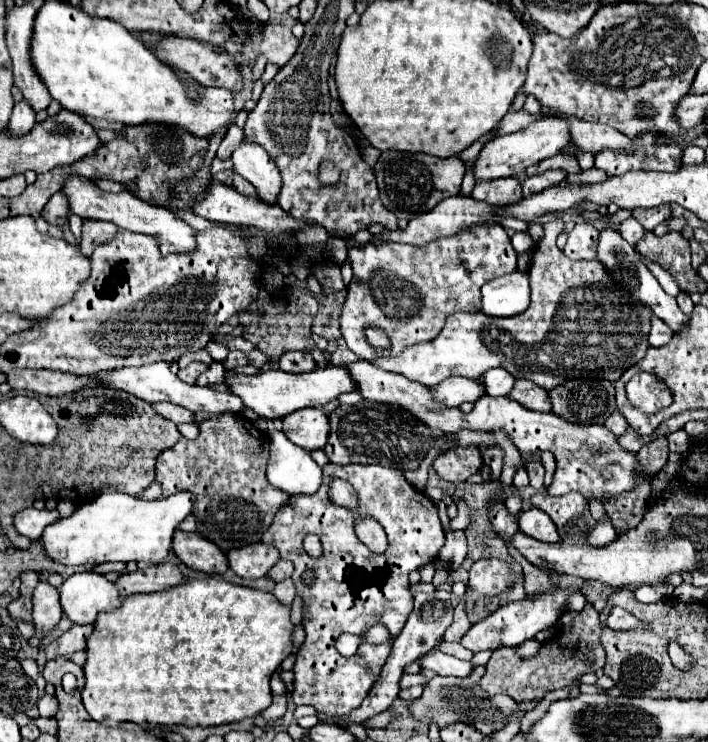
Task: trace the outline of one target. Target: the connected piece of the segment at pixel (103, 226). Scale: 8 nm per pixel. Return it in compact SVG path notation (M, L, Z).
M84 221L82 225L82 239L80 239L80 251L90 257L94 247L108 243L110 239L114 239L114 235L118 233L118 227L114 227L114 223L106 223L106 221Z

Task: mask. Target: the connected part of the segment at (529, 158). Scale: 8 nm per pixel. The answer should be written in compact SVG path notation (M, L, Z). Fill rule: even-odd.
M548 115L518 133L500 135L500 137L494 137L492 141L488 141L474 161L474 179L476 181L492 181L498 177L514 177L518 173L522 173L524 169L528 169L530 165L536 165L538 161L560 153L560 149L568 143L570 143L568 121Z

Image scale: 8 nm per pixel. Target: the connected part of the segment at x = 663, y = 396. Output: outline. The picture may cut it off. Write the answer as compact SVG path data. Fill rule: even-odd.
M650 373L634 375L626 385L626 393L630 403L644 413L656 413L672 403L672 393L668 387Z

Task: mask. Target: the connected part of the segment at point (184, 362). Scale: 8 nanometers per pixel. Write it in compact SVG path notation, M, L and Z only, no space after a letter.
M205 348L200 350L188 350L180 359L177 361L179 368L187 367L191 362L199 361L210 365L213 359L208 354Z

